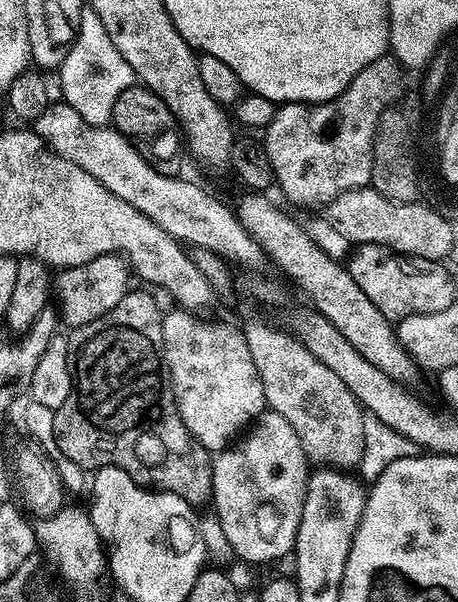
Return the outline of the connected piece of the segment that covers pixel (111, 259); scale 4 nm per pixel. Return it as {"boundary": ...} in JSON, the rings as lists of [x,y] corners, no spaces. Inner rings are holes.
{"boundary":[[[107,253],[81,265],[61,268],[59,273],[54,285],[58,290],[58,297],[60,293],[61,305],[58,307],[62,321],[63,324],[65,321],[68,327],[94,323],[94,319],[106,315],[110,307],[123,306],[130,292],[130,286],[128,286],[130,266],[127,260],[118,253]]]}

